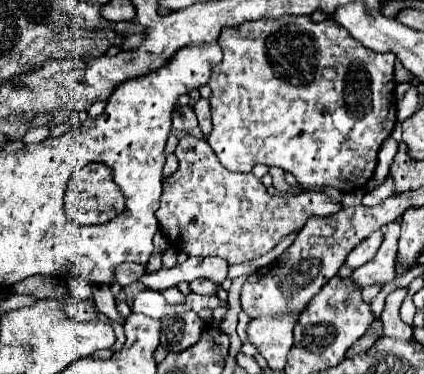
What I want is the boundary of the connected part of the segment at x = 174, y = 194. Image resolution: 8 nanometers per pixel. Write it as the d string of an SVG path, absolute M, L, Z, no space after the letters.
M183 136L175 148L179 170L163 182L161 208L157 218L169 244L189 256L219 256L229 264L251 262L287 236L299 230L311 216L329 216L341 210L341 202L321 192L301 192L295 196L269 196L253 174L231 172L221 166L205 140Z

